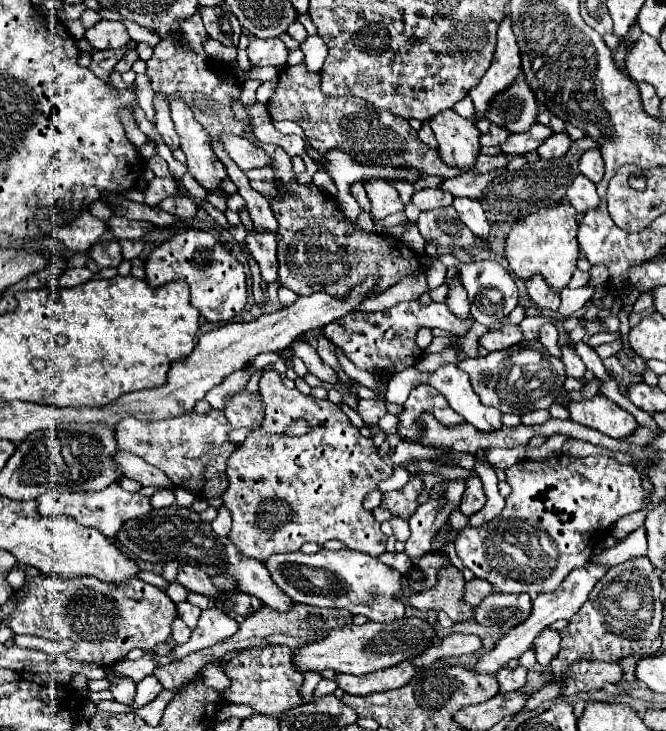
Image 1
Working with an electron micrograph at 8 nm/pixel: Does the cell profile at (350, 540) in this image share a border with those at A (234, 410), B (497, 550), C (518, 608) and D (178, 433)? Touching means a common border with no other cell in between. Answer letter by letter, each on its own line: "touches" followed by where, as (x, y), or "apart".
A: touches (262, 410)
B: apart
C: apart
D: touches (226, 469)

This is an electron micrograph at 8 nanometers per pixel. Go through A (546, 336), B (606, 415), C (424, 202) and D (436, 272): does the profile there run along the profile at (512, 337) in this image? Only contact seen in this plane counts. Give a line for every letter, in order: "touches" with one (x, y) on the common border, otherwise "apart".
A: apart
B: apart
C: apart
D: apart

